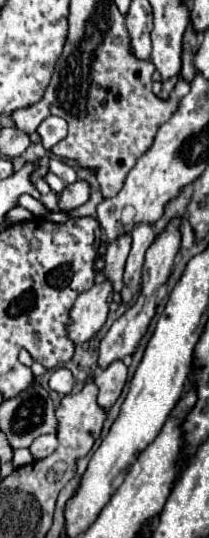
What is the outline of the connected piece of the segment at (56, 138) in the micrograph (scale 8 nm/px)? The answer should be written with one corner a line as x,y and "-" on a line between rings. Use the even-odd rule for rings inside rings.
47,117
41,125
39,125
39,135
43,141
43,147
47,151
51,151
59,141
63,141
67,137
67,123
65,119
59,117

